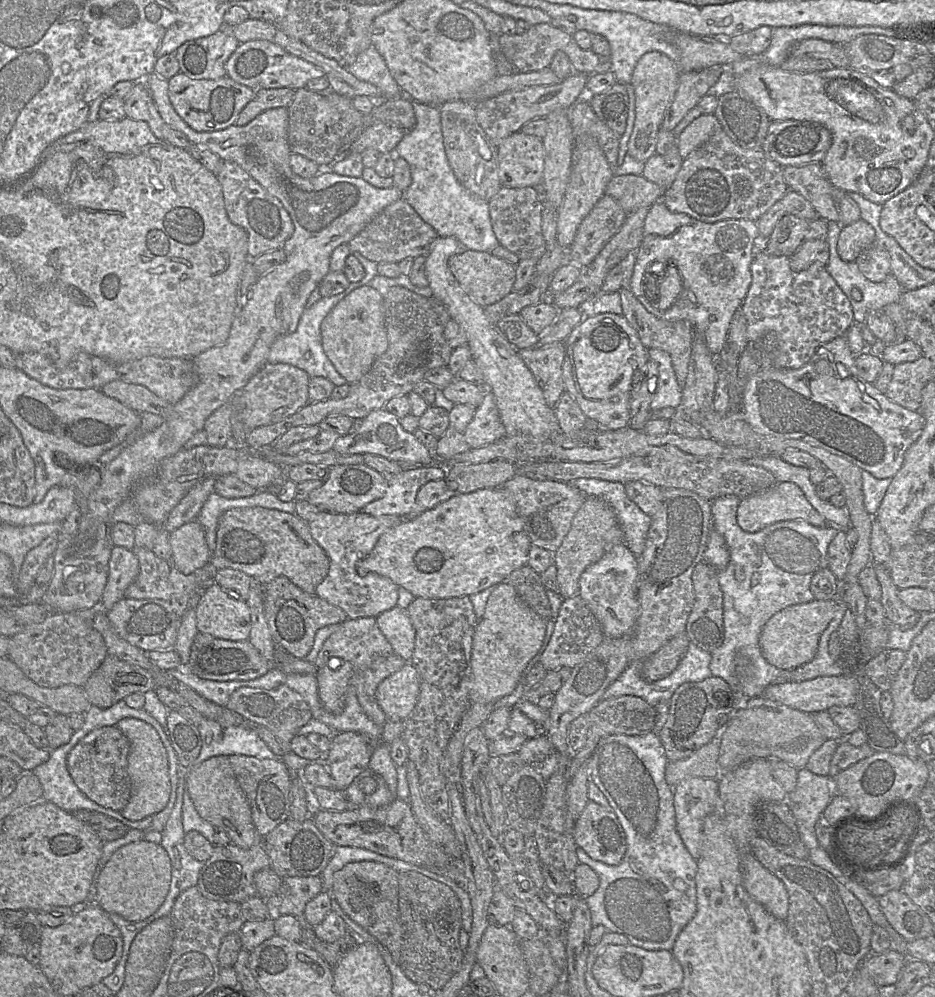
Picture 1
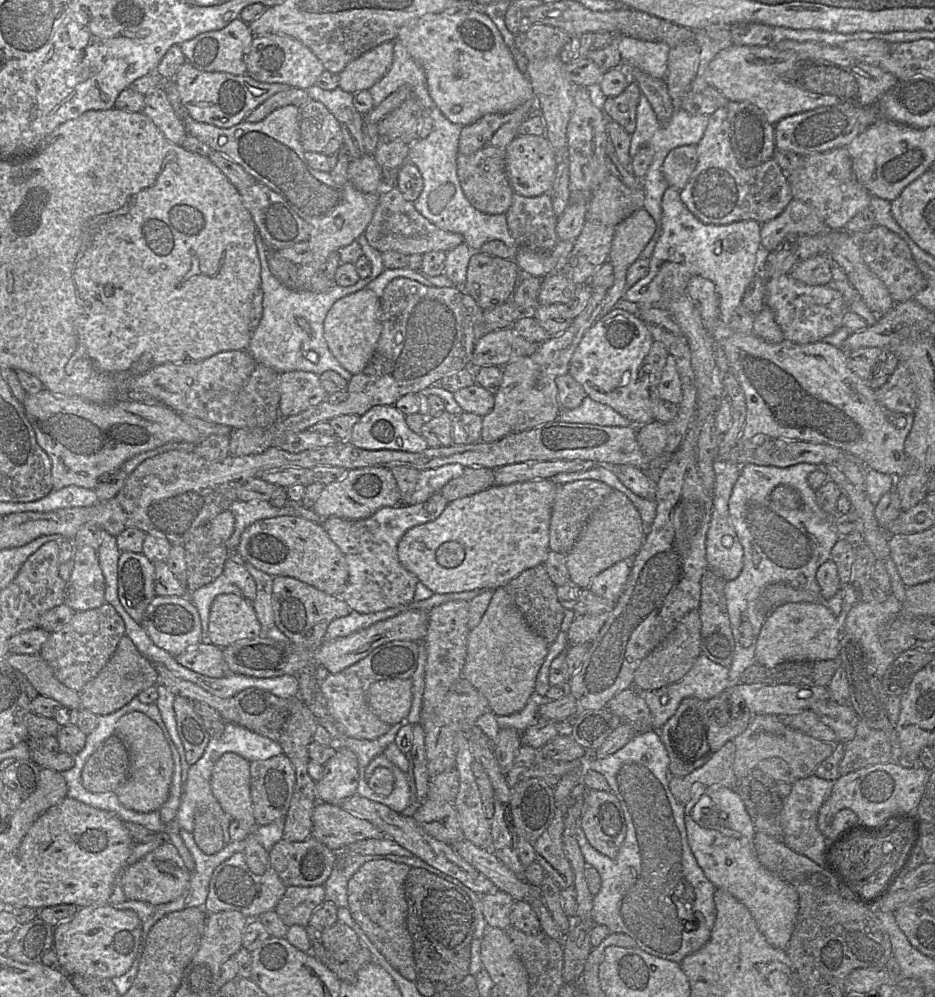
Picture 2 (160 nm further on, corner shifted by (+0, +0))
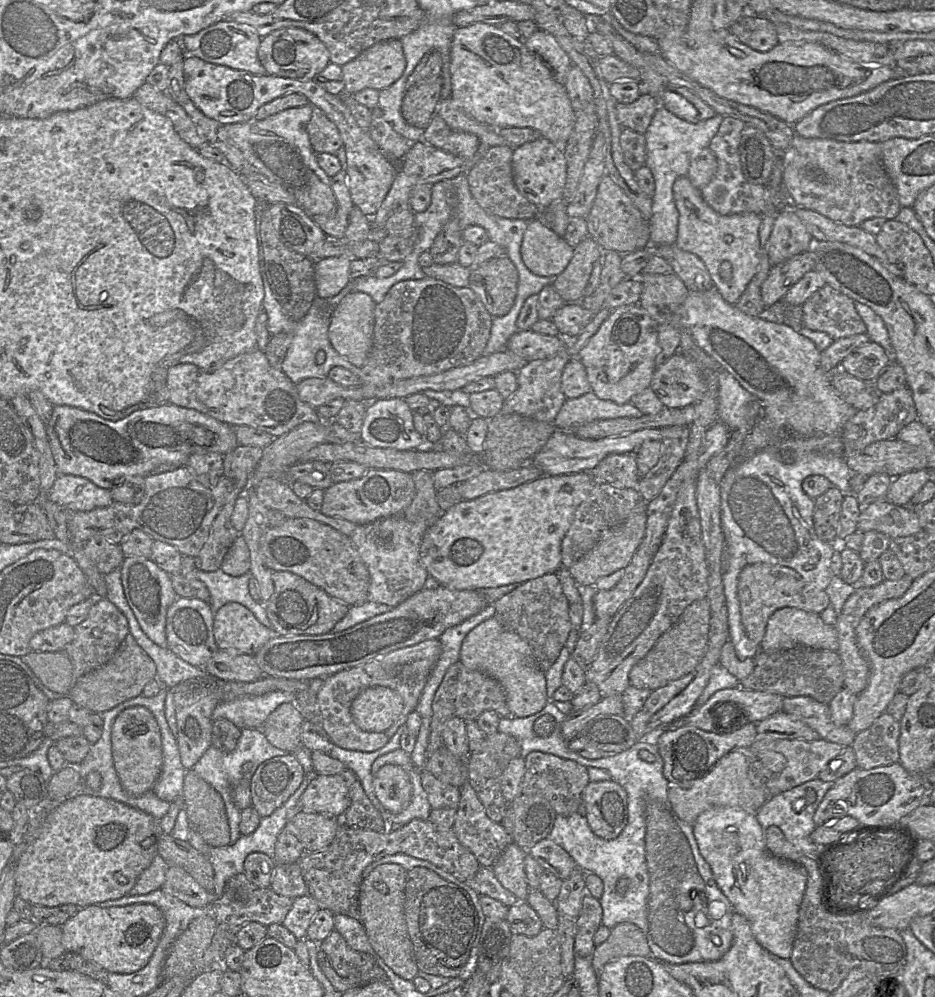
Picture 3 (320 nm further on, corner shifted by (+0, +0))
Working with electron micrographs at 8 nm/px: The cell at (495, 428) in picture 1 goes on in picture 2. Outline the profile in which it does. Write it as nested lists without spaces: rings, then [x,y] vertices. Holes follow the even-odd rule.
[[[602,287],[592,288],[592,296],[586,308],[572,321],[569,328],[539,344],[532,355],[520,357],[502,367],[503,378],[494,394],[493,409],[482,417],[482,442],[496,442],[508,434],[539,427],[558,419],[561,407],[556,379],[568,373],[571,357],[583,335],[600,318],[607,290]]]

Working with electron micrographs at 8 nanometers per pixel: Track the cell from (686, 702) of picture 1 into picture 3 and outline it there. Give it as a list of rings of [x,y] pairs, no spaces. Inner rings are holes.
[[[738,714],[738,720],[731,724],[719,725],[717,731],[707,732],[695,726],[682,725],[676,729],[667,729],[658,739],[658,748],[663,759],[663,774],[665,778],[676,786],[690,789],[696,779],[706,776],[714,765],[732,751],[748,751],[757,738],[756,723],[748,722],[745,715]]]

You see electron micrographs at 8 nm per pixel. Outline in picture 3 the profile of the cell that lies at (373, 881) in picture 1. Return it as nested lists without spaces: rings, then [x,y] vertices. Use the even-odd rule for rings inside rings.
[[[386,863],[374,868],[360,885],[357,905],[360,922],[368,940],[383,961],[401,978],[412,981],[419,972],[404,915],[407,871],[399,864]]]

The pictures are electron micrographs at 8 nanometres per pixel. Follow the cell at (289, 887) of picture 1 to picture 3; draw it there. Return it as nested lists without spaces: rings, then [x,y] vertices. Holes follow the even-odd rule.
[[[310,894],[297,897],[282,924],[298,940],[305,939],[308,927],[319,910],[317,901]]]

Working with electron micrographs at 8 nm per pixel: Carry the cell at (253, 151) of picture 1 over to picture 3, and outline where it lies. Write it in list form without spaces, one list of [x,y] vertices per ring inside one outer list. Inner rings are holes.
[[[311,104],[289,108],[263,120],[224,124],[224,130],[249,164],[270,182],[291,193],[309,216],[334,215],[337,200],[331,188],[331,177],[318,165],[307,133],[312,109]]]

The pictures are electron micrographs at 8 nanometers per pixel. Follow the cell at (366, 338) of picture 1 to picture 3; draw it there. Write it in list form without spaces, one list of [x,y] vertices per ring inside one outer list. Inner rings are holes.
[[[353,291],[335,306],[331,315],[328,336],[333,348],[358,368],[366,363],[373,345],[375,306],[371,296]]]

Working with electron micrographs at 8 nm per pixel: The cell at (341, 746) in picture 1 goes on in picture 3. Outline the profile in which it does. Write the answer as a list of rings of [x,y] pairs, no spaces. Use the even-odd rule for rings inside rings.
[[[315,775],[303,792],[299,808],[341,819],[350,806],[350,793],[344,778]]]

